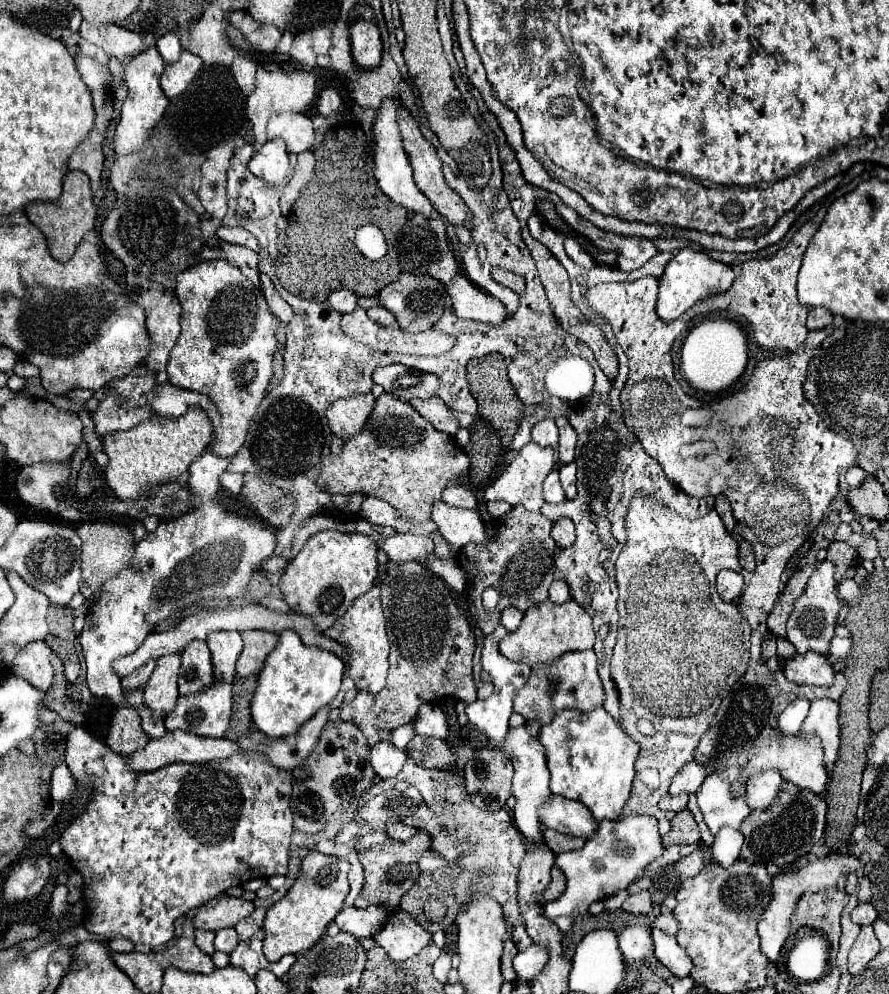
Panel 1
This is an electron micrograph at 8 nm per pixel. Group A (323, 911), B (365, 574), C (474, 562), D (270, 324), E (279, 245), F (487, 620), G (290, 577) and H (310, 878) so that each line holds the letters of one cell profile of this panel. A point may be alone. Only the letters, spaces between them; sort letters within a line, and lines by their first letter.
A H
B G
C F
D
E

